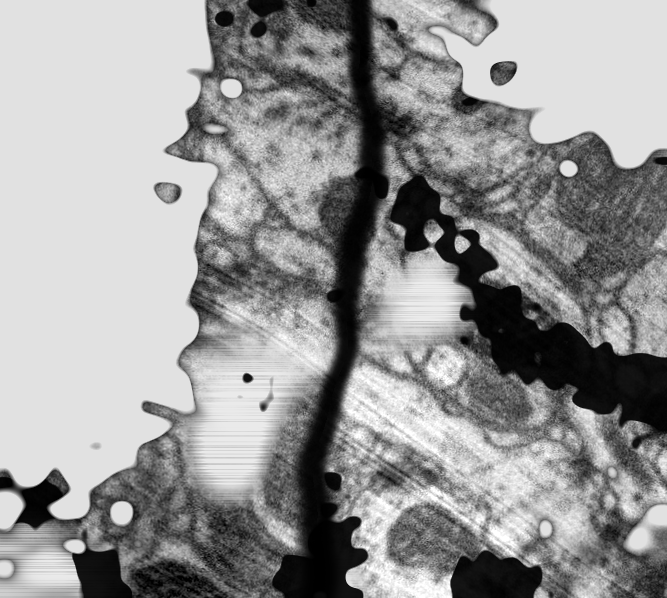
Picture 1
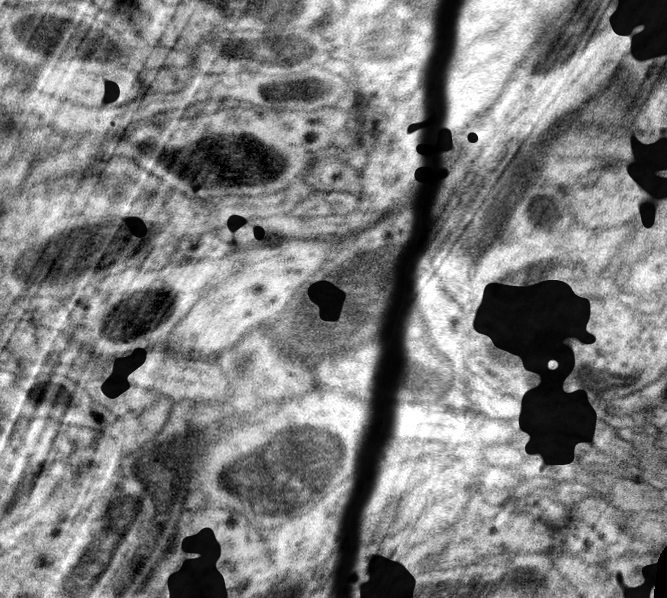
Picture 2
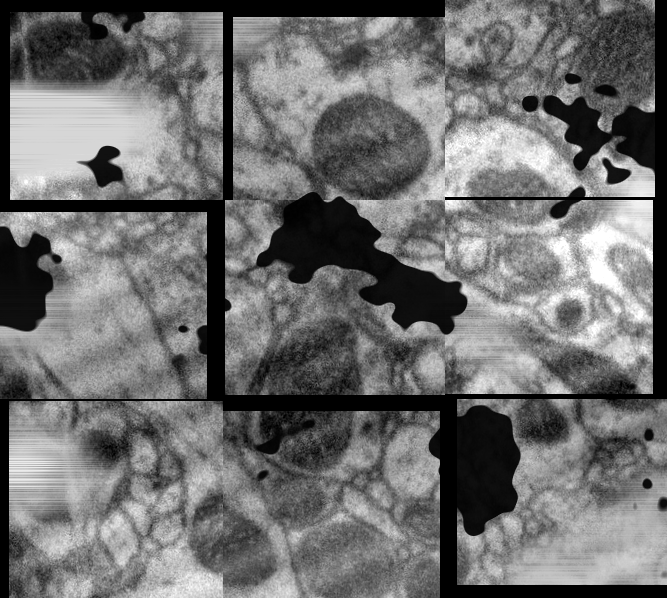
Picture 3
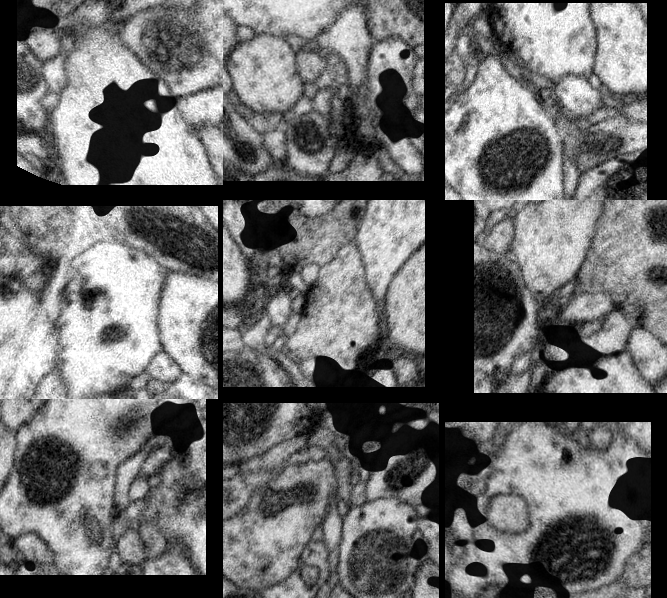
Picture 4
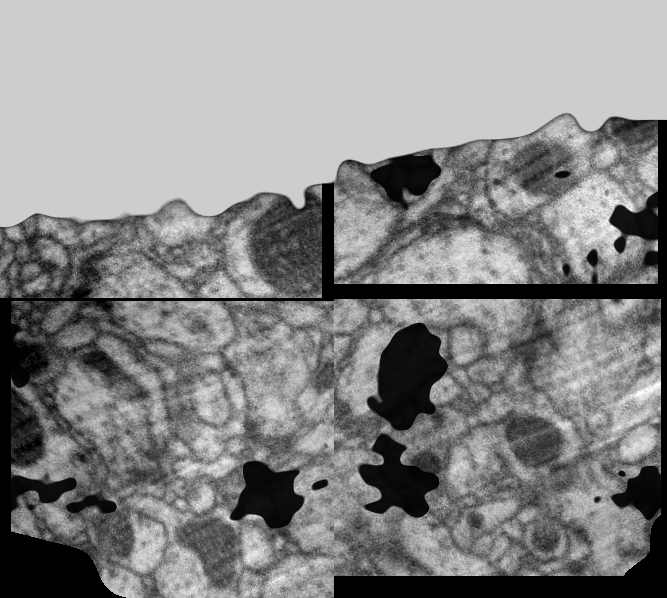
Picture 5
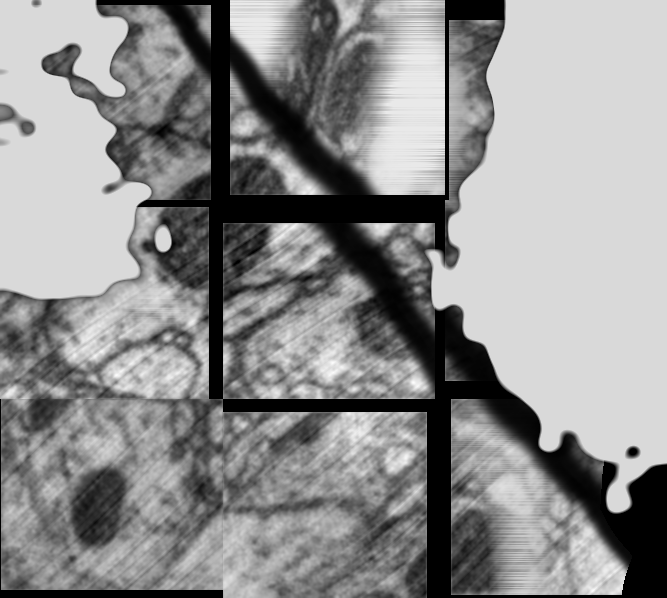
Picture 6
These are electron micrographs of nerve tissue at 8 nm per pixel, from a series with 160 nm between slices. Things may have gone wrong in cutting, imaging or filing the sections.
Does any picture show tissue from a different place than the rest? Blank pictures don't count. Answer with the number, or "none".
2

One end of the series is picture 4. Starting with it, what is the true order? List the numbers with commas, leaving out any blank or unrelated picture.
4, 5, 3, 1, 6

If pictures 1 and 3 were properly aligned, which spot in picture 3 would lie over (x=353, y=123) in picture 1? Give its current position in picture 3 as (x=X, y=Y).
(x=331, y=50)

